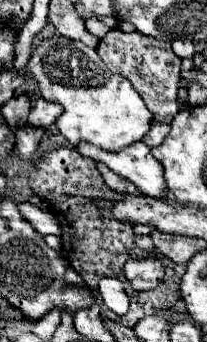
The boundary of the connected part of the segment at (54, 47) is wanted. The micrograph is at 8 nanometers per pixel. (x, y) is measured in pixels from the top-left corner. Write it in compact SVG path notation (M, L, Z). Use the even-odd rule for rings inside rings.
M61 35L43 39L35 47L29 69L41 89L41 97L63 105L65 111L57 119L57 127L73 147L79 141L87 141L101 149L117 151L141 141L149 133L153 115L141 95L123 75L113 75L97 51L81 41L71 41Z

